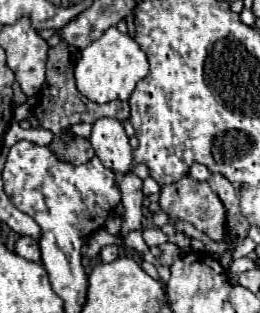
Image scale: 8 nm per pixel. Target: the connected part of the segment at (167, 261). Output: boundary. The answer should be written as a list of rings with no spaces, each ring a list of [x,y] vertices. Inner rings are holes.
[[[164,242],[164,244],[160,244],[160,250],[162,250],[160,262],[162,262],[164,266],[170,266],[172,260],[176,260],[176,258],[182,256],[182,248],[176,246],[176,244],[172,244],[172,242]]]

